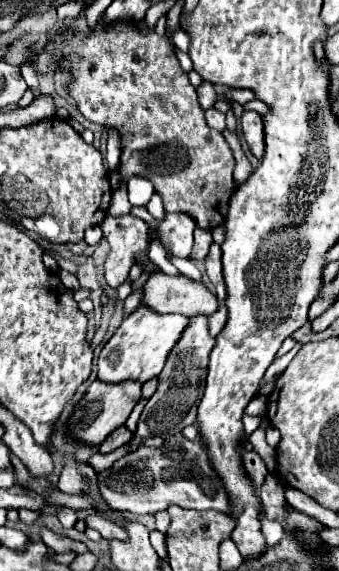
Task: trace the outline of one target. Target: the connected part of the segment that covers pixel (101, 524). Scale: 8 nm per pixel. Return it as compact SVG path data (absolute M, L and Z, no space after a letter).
M89 515L85 519L88 528L93 528L99 531L104 539L119 539L126 540L127 533L117 524L98 515Z

